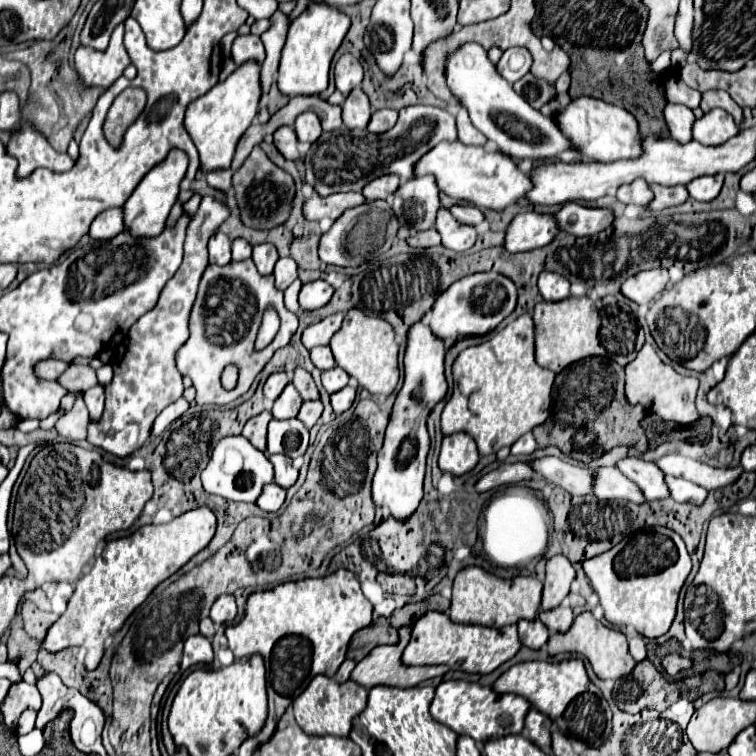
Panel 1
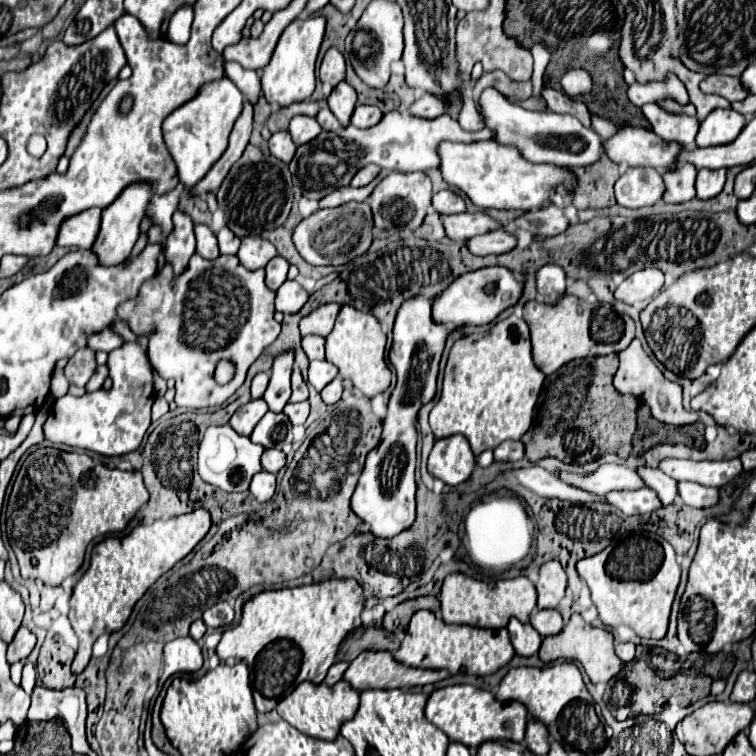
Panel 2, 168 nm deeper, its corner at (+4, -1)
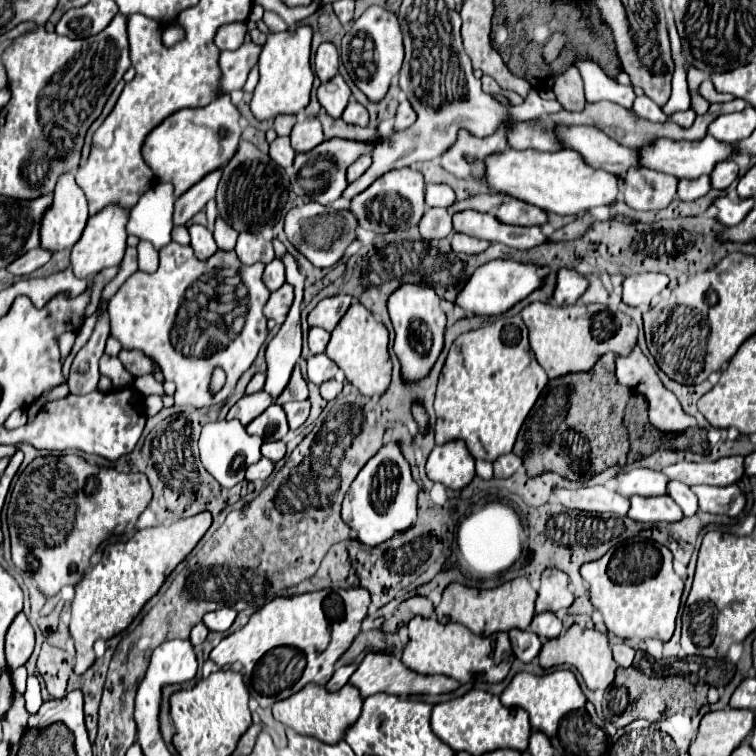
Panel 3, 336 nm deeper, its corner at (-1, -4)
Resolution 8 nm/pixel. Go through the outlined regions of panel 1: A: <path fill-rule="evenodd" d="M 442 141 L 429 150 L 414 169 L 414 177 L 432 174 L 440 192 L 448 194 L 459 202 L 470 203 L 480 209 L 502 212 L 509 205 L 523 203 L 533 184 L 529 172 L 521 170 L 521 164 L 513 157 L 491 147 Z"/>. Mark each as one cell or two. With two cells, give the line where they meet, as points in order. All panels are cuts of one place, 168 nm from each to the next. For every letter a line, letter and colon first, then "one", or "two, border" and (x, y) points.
A: one

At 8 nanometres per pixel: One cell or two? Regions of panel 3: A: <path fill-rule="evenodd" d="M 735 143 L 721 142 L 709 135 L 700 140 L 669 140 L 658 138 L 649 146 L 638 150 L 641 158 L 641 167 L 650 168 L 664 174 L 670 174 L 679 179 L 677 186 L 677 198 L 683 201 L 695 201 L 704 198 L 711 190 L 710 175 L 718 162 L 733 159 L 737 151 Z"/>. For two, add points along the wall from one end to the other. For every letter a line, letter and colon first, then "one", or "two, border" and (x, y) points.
A: two, border (708, 175), (703, 174), (690, 179), (679, 179)

